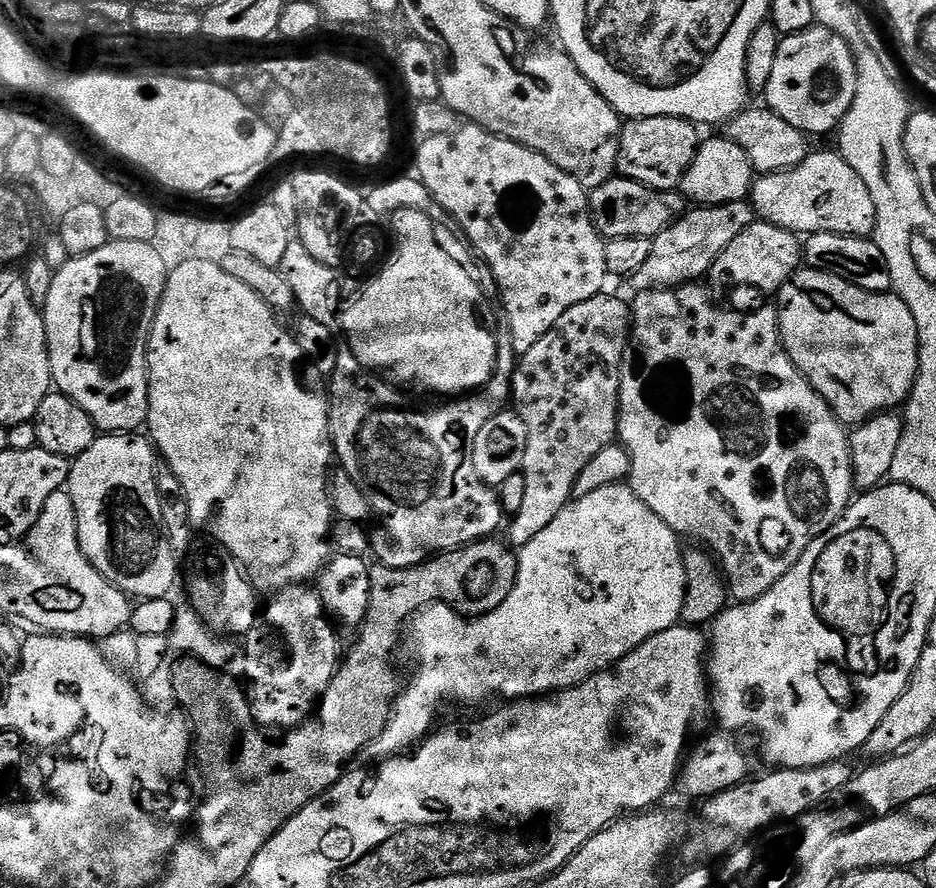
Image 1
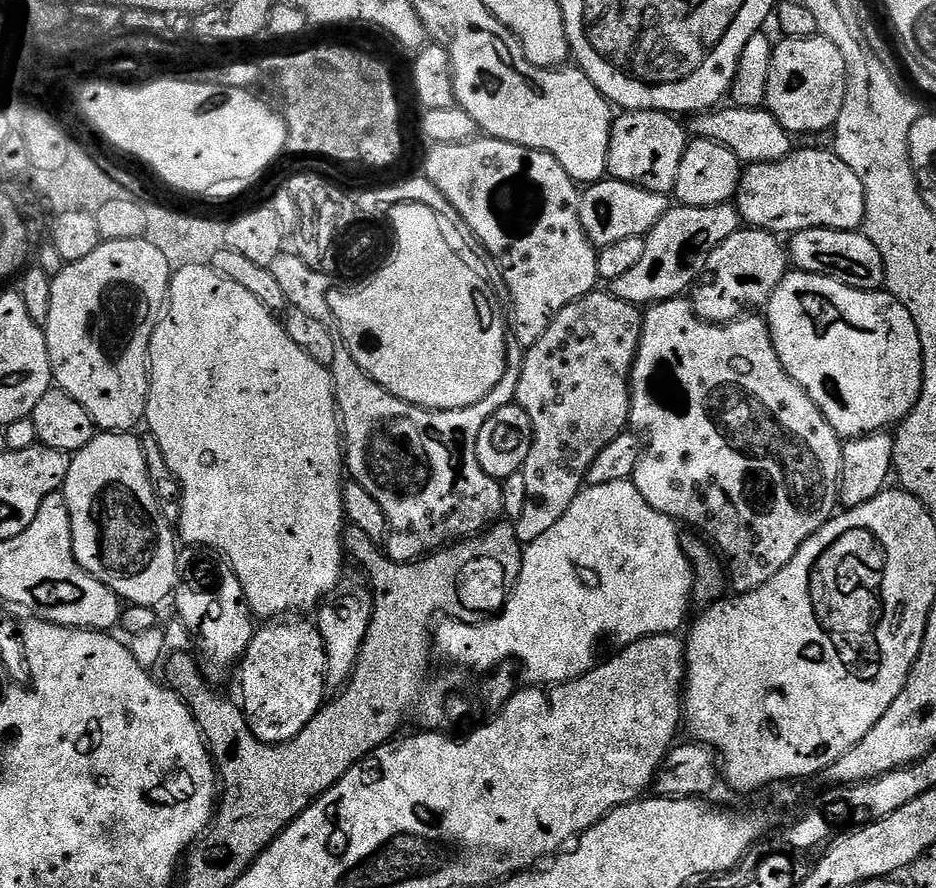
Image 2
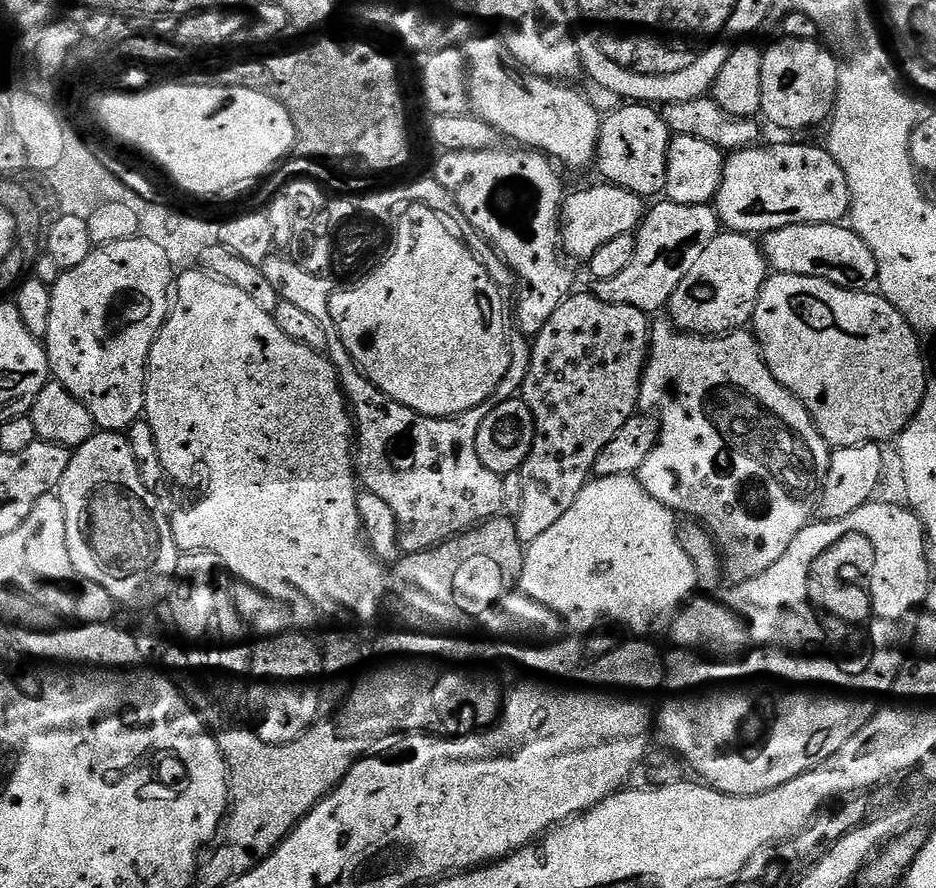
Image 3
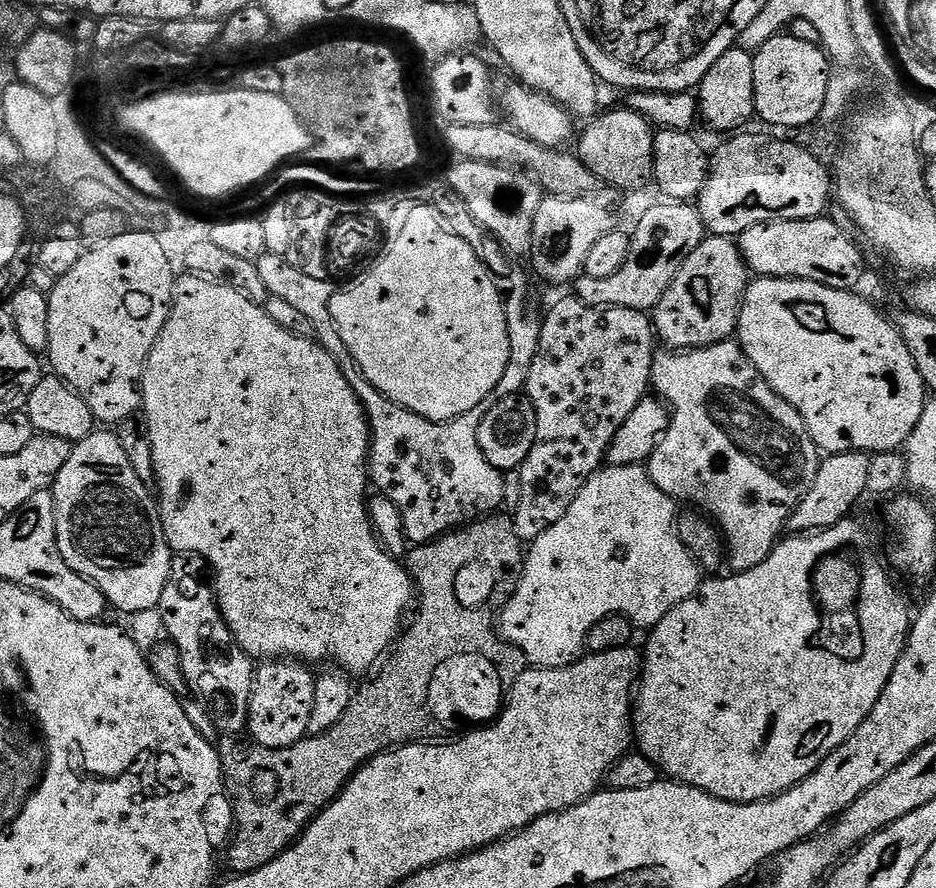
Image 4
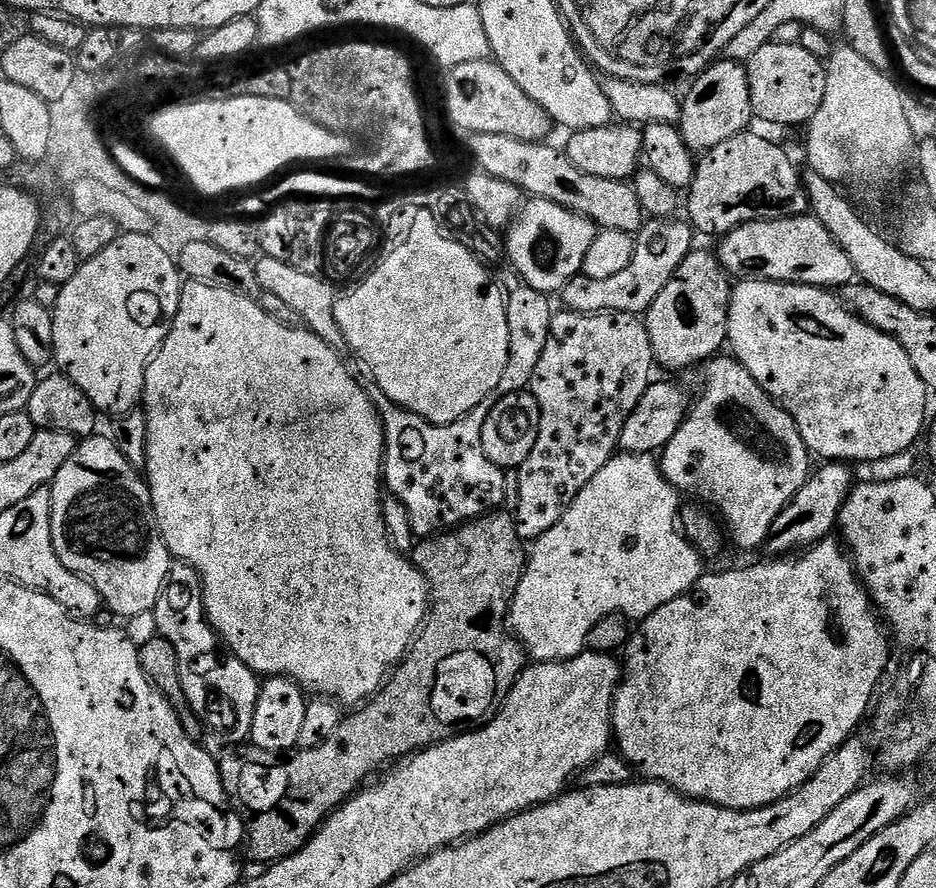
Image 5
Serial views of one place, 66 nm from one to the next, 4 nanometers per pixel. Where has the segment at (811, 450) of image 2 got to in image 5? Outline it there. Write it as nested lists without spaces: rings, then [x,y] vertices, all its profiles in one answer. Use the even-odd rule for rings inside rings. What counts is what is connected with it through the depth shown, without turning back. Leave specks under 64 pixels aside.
[[[720,354],[708,360],[702,369],[704,369],[704,393],[697,400],[695,397],[694,403],[689,407],[688,417],[682,422],[678,434],[674,434],[674,438],[670,438],[670,442],[659,453],[660,469],[664,471],[664,477],[676,487],[677,492],[681,494],[689,492],[692,495],[689,497],[715,509],[731,543],[733,540],[740,548],[763,549],[768,543],[770,526],[774,526],[778,514],[782,514],[782,510],[796,497],[798,490],[802,490],[802,486],[813,471],[813,457],[809,453],[806,442],[802,442],[802,434],[798,434],[798,426],[794,422],[794,418],[790,418],[790,414],[786,414],[786,410],[782,410],[782,406],[778,406],[778,402],[774,402],[774,398],[770,398],[770,394],[766,394],[766,390],[762,390],[762,386],[758,386],[758,382],[754,382],[754,378],[750,378],[750,370],[746,370],[746,366],[739,364],[731,355]]]

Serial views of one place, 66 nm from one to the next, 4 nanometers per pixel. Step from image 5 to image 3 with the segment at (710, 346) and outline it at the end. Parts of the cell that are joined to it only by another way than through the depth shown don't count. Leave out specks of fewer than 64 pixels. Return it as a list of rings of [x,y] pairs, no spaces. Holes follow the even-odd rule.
[[[724,230],[702,250],[690,274],[678,282],[678,290],[674,290],[666,309],[680,331],[719,338],[751,325],[758,294],[770,275],[763,247],[752,240],[755,239],[749,233]]]

